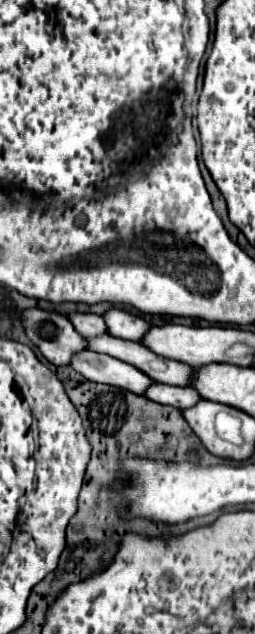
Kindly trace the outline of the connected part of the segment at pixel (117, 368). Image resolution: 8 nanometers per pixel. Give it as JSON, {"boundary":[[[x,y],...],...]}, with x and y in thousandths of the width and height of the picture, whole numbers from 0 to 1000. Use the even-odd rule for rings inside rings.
{"boundary":[[[329,554],[298,560],[275,576],[298,585],[314,585],[337,598],[447,607],[447,610],[518,617],[533,623],[565,623],[565,617],[604,604],[580,591],[565,591],[525,576],[502,576],[455,563],[369,557],[369,554]]]}

